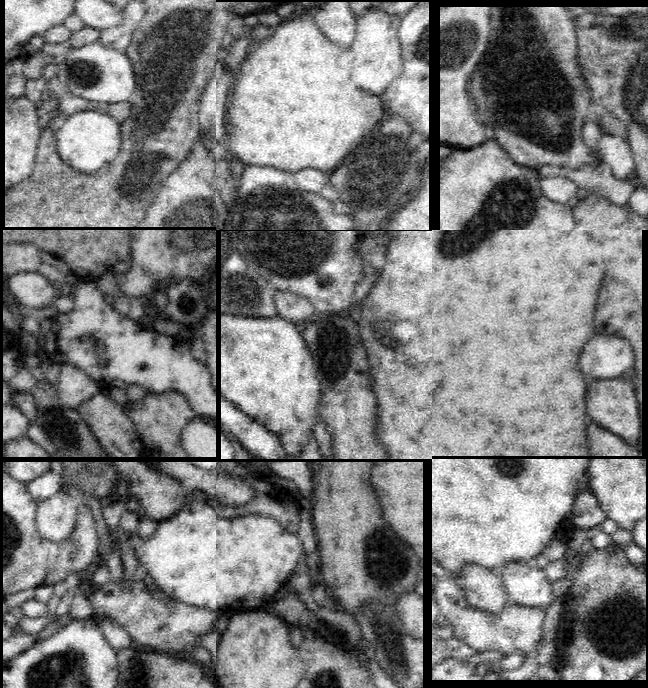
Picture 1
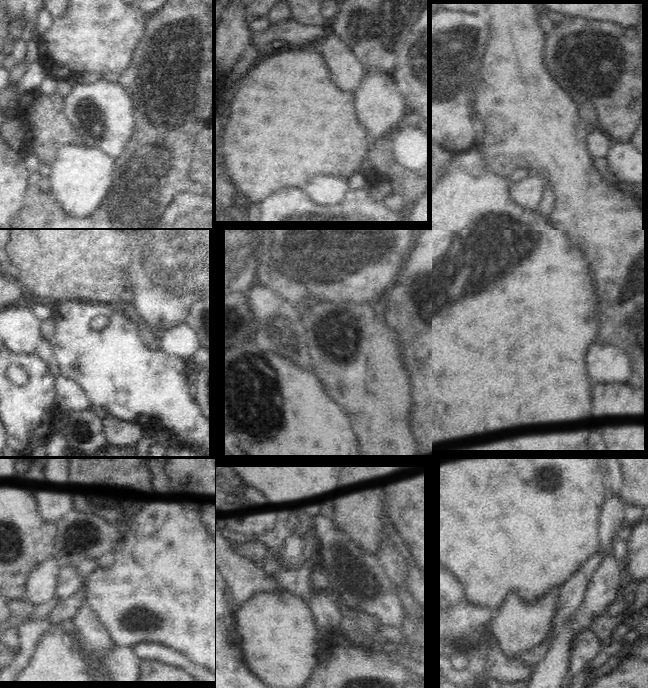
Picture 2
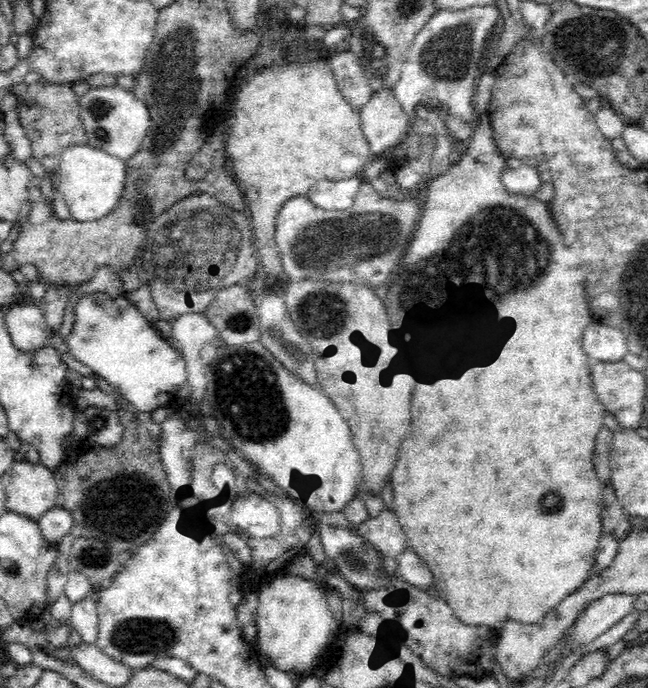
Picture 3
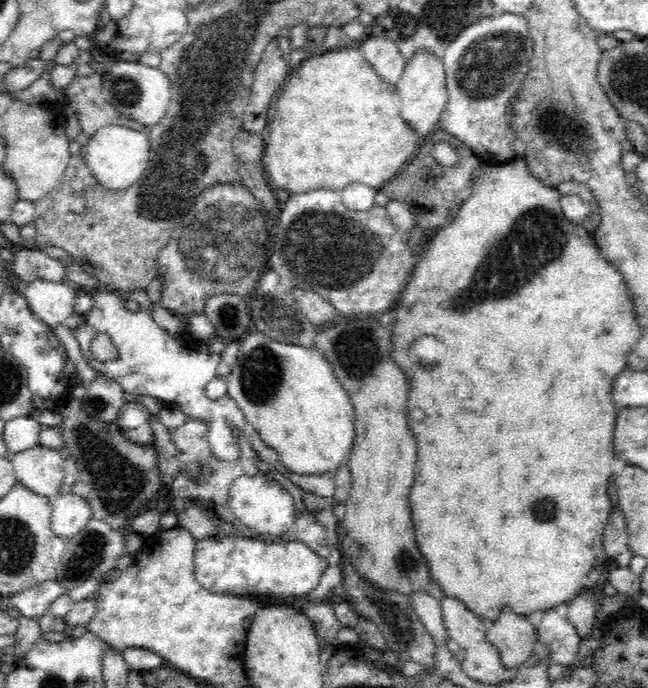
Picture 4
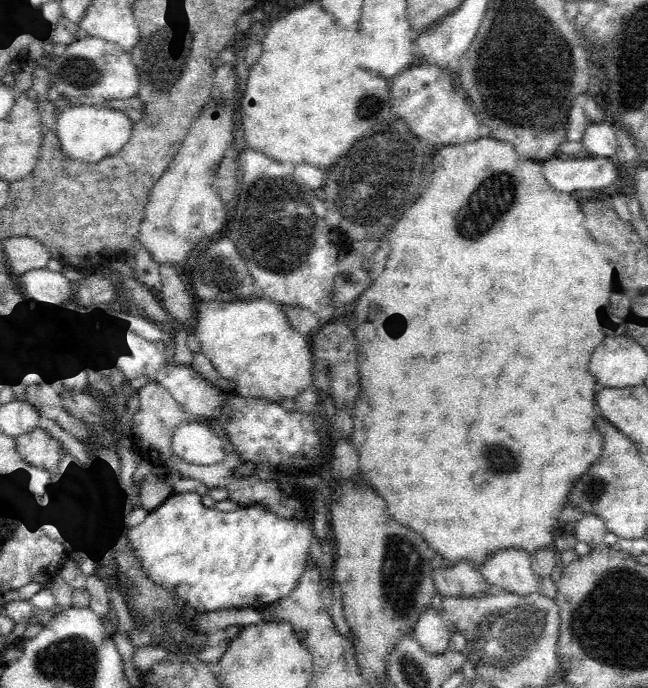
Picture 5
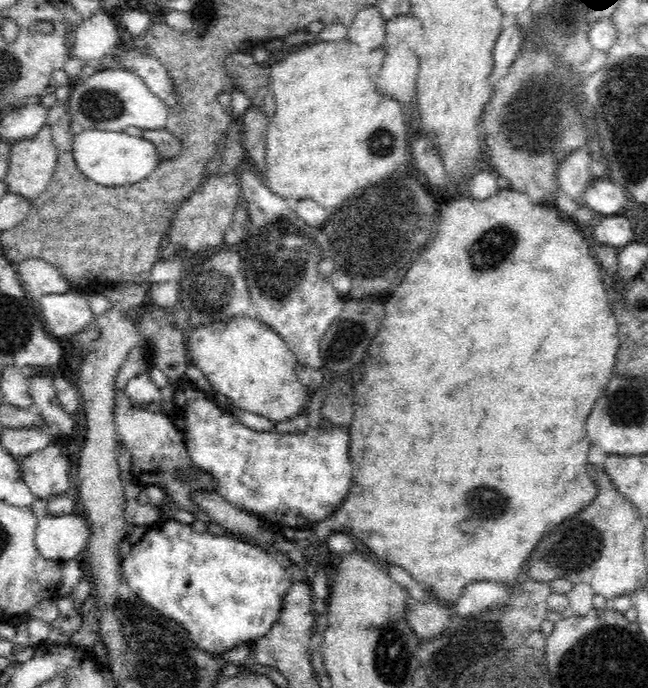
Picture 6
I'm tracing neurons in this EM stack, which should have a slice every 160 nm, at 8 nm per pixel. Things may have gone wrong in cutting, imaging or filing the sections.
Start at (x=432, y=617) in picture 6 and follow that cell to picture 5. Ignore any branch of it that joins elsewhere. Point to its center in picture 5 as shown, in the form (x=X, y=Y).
(x=462, y=580)

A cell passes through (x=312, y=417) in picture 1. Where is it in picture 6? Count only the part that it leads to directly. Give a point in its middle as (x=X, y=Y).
(x=243, y=359)

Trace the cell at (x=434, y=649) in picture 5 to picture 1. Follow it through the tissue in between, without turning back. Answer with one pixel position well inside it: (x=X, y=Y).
(x=412, y=608)

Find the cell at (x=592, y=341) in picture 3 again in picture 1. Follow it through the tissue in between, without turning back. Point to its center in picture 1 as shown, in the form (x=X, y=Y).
(x=606, y=356)

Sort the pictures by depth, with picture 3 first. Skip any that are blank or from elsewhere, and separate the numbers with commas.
3, 2, 4, 1, 5, 6

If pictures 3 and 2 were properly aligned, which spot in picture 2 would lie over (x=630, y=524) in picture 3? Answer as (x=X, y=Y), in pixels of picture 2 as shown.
(x=633, y=512)

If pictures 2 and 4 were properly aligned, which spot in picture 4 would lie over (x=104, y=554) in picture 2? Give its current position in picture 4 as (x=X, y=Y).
(x=112, y=571)

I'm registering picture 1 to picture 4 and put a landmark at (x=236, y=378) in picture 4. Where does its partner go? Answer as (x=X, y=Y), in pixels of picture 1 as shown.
(x=208, y=366)

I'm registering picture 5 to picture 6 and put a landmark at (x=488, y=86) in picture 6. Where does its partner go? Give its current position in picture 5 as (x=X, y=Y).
(x=472, y=33)

